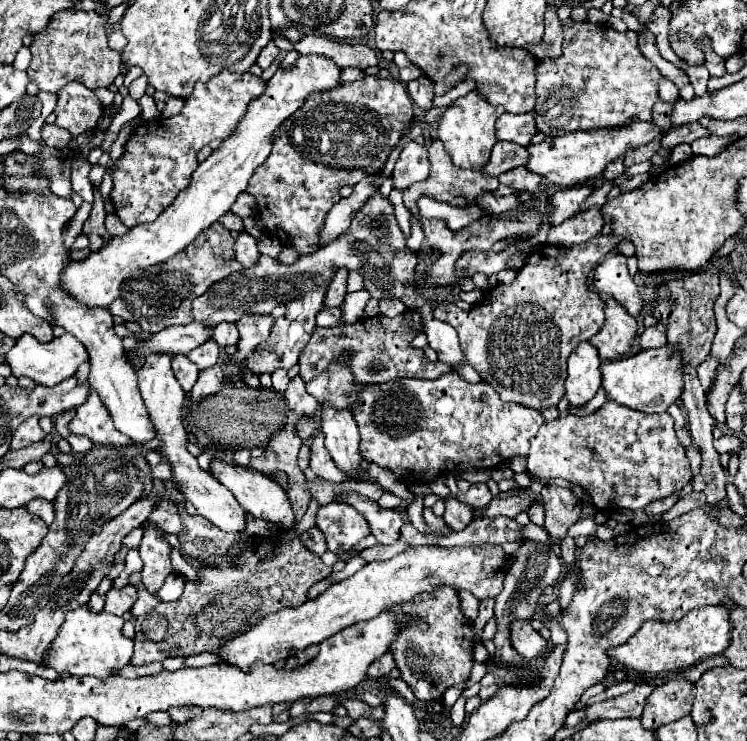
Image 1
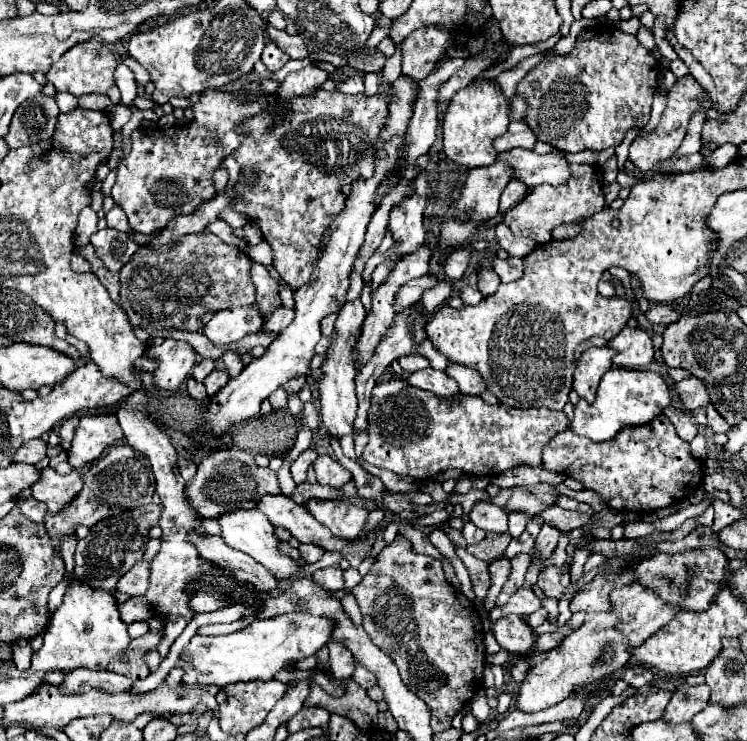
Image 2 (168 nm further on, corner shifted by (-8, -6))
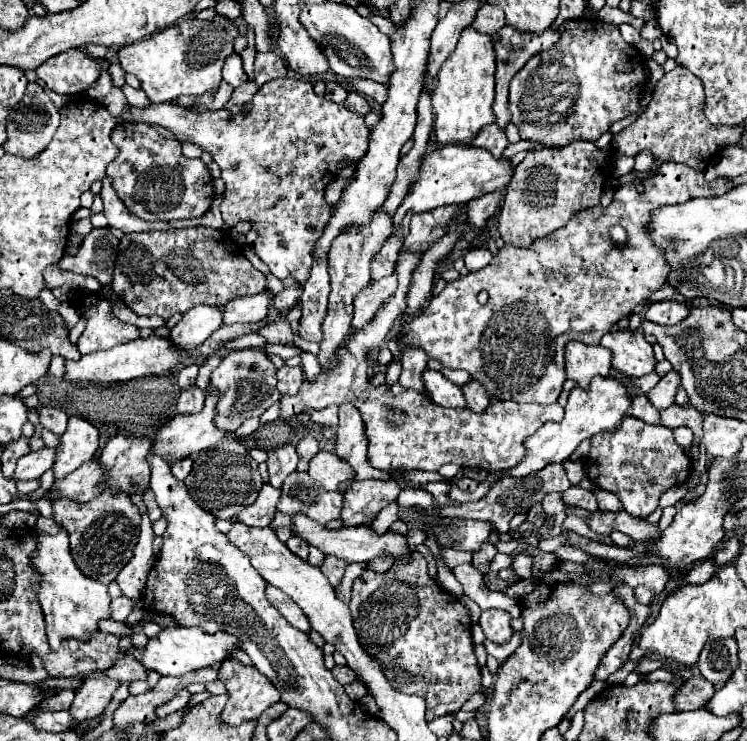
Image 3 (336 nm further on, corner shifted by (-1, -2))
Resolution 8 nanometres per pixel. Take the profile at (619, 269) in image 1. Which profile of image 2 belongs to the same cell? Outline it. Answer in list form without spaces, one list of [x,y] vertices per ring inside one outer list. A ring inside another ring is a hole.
[[[650,304],[648,312],[646,312],[646,318],[654,324],[666,324],[668,326],[668,324],[676,322],[680,318],[680,314],[666,304]]]

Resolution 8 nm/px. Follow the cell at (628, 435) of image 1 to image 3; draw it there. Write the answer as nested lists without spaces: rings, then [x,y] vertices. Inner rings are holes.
[[[629,416],[617,434],[599,434],[597,438],[591,438],[585,470],[589,480],[597,488],[615,494],[631,516],[645,518],[659,506],[659,498],[665,490],[687,482],[691,474],[691,458],[675,442],[673,430]]]

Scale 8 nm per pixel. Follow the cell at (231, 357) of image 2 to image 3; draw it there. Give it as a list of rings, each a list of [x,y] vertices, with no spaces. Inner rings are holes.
[[[263,350],[229,352],[211,374],[211,384],[209,384],[209,390],[219,388],[223,392],[217,406],[217,426],[225,430],[237,430],[243,424],[243,420],[251,416],[261,416],[271,404],[275,404],[281,398],[277,390],[275,372],[277,368]]]

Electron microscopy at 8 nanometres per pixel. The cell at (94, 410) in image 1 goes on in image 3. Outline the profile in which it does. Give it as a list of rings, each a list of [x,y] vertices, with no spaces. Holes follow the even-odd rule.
[[[71,416],[67,430],[59,440],[53,464],[55,478],[65,478],[65,474],[93,460],[97,450],[99,450],[99,430],[81,416]]]

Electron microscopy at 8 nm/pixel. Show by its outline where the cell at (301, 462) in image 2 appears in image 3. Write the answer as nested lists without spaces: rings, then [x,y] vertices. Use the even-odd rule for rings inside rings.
[[[285,444],[285,446],[279,446],[275,450],[269,450],[267,452],[267,466],[269,466],[269,482],[275,486],[275,488],[281,488],[283,480],[293,472],[297,470],[297,462],[299,462],[299,456],[295,452],[295,446],[291,444]]]

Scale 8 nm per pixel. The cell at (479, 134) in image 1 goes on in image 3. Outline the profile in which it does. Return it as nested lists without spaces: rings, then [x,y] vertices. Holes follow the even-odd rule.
[[[467,28],[461,32],[455,52],[447,58],[445,66],[441,66],[437,86],[433,88],[431,94],[435,110],[433,130],[437,142],[439,144],[471,142],[483,126],[495,122],[493,98],[495,98],[495,54],[491,36]]]

